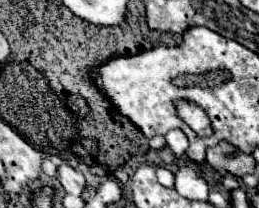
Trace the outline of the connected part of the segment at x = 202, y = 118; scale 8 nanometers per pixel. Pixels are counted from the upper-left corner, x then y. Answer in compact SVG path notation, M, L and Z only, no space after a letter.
M178 102L178 114L182 116L182 120L198 134L198 136L210 136L210 120L206 116L206 112L202 108L198 108L196 104L188 104L188 102Z

